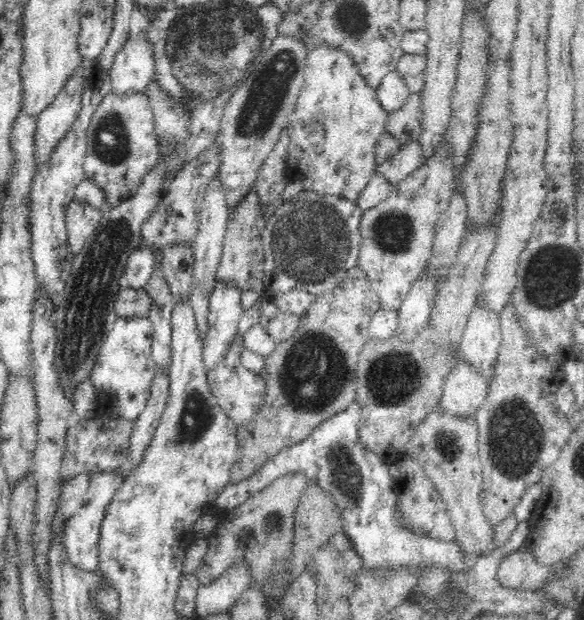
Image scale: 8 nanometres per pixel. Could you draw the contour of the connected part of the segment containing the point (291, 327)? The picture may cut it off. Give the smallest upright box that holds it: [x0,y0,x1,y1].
[259,301,301,345]

